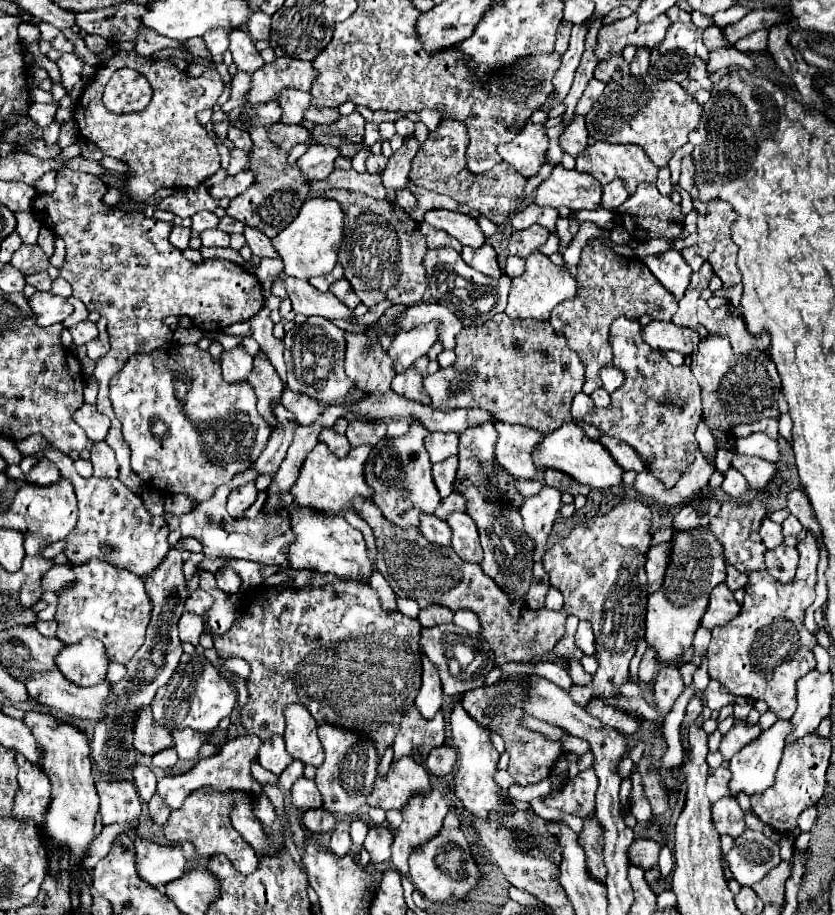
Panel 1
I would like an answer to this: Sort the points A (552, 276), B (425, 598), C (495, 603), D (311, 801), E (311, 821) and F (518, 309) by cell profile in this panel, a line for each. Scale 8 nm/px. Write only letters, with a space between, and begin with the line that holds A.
A F
B C
D
E

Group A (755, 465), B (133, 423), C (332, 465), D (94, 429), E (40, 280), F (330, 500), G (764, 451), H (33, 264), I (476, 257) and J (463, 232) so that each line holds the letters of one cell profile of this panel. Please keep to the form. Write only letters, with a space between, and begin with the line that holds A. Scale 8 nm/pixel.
A
B
C F
D
E
G
H
I
J

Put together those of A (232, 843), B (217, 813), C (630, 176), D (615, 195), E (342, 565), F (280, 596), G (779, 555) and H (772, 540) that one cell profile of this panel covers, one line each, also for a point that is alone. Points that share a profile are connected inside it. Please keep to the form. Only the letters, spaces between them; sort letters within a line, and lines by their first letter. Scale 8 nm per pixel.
A B
C
D
E
F
G
H

